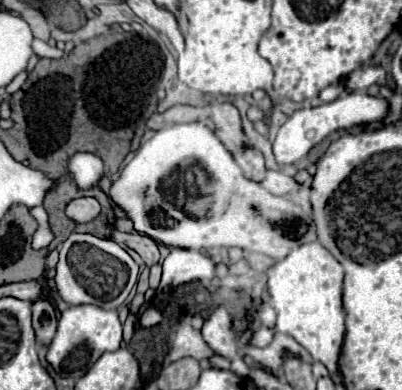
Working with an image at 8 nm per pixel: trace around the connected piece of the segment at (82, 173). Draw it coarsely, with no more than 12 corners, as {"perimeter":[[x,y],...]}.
{"perimeter":[[75,152],[67,172],[79,190],[93,188],[103,176],[103,160]]}

